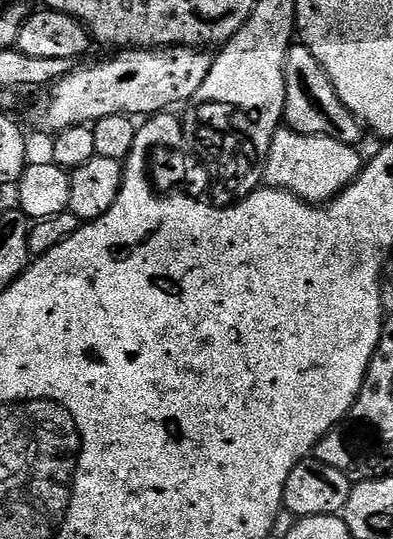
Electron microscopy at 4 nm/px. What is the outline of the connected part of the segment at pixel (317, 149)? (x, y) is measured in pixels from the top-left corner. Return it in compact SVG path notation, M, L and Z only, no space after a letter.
M281 126L273 134L267 165L263 168L263 184L268 188L292 192L298 200L305 200L309 204L326 205L350 186L362 172L365 156L359 151L353 144L328 136L297 134L291 128Z

